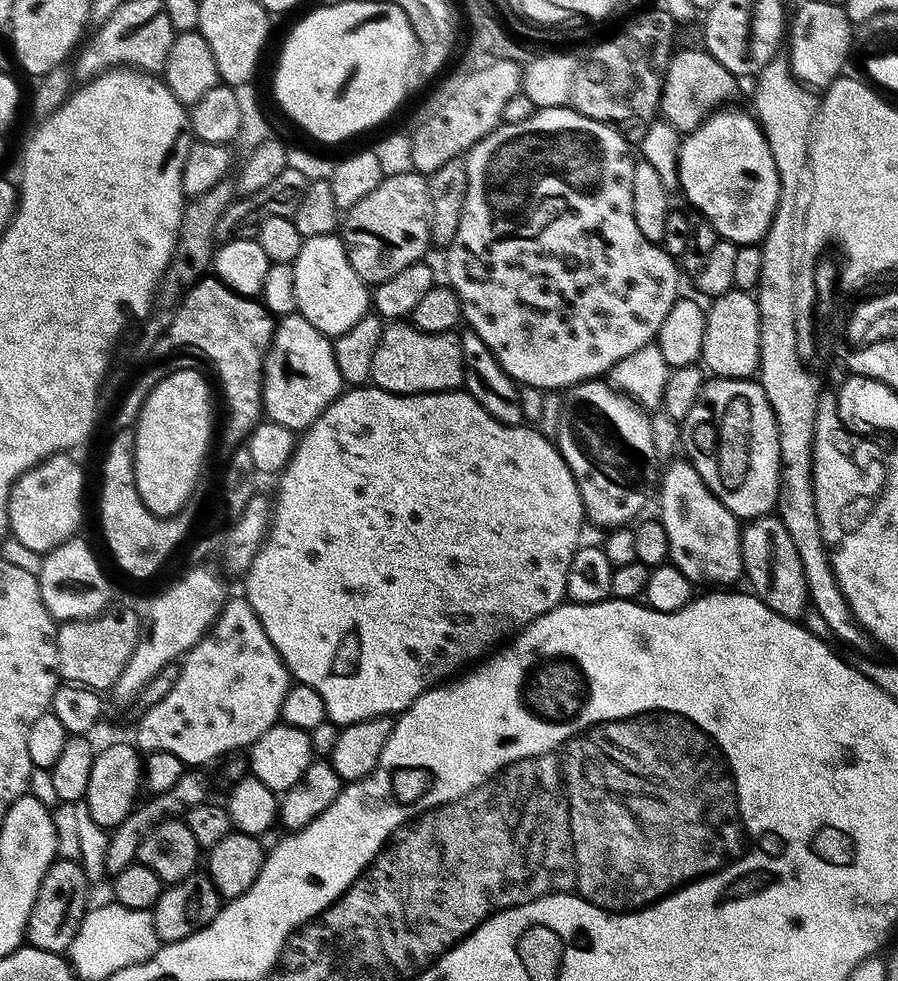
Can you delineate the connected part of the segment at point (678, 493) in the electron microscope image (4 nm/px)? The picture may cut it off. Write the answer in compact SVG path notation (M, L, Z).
M676 458L668 465L669 468L663 469L662 475L658 480L658 500L660 496L660 512L658 519L666 526L666 538L670 538L670 550L668 551L670 563L678 570L682 570L682 574L686 574L686 578L692 581L693 585L712 584L708 586L732 586L736 579L744 576L744 563L742 562L742 546L740 545L740 534L742 531L741 521L734 514L730 514L730 510L726 510L726 506L722 506L722 502L718 502L718 498L706 486L706 482L702 482L702 478L698 474L698 470L694 470L694 466L688 463L687 459Z

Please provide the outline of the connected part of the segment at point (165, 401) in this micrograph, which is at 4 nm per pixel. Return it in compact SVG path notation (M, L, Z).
M186 366L171 372L146 398L134 425L136 485L142 502L155 516L173 516L193 499L196 479L212 436L212 396L198 369Z

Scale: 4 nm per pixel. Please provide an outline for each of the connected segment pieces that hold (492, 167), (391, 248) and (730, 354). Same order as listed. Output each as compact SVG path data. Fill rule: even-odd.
M565 106L537 108L534 115L526 118L526 122L501 123L500 127L478 141L466 154L468 185L462 218L458 218L458 234L454 234L452 241L443 249L444 272L448 275L446 284L458 298L463 323L468 323L471 332L486 342L490 354L494 354L498 366L506 370L510 379L525 389L567 390L584 380L603 377L618 362L622 362L622 358L630 358L634 350L642 350L642 346L655 341L662 322L666 322L666 314L670 314L670 306L674 306L678 299L679 292L676 291L680 288L682 272L677 261L663 246L650 242L650 238L638 230L638 222L634 222L636 160L628 148L631 148L629 141L624 139L620 129L594 122L594 118L586 118L586 114L578 114L571 106Z
M415 170L407 171L396 172L393 176L392 173L385 175L373 192L354 202L354 206L347 209L342 216L342 239L350 258L350 266L354 266L354 274L358 274L358 278L362 278L369 286L386 282L386 278L394 278L398 270L406 270L406 266L424 260L432 244L428 176Z
M748 290L723 292L707 305L704 317L706 334L702 334L700 351L703 367L722 380L755 377L760 370L760 315L755 295Z

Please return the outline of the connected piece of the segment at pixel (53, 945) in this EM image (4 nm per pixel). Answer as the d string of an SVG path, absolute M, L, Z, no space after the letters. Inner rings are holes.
M63 858L53 860L42 878L42 886L38 886L38 898L34 898L26 933L27 943L38 950L67 953L85 913L88 912L90 876L84 871L80 862L72 860L63 860Z

